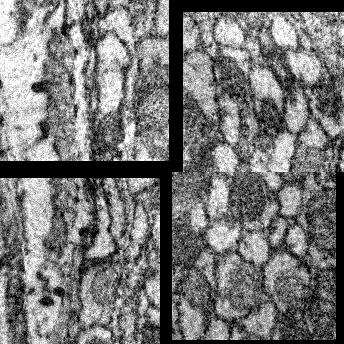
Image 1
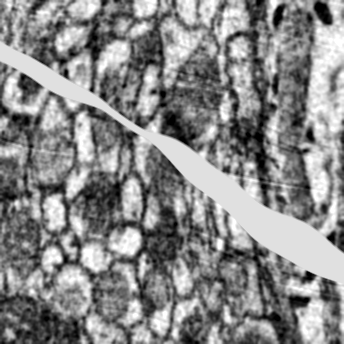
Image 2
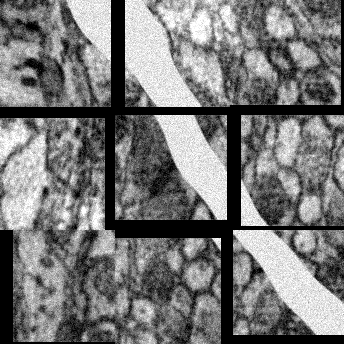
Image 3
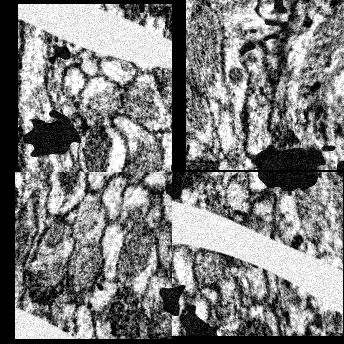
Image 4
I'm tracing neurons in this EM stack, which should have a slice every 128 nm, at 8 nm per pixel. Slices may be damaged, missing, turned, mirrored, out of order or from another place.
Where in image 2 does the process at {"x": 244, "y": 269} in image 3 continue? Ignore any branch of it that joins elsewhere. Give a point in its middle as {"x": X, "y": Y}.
{"x": 92, "y": 256}

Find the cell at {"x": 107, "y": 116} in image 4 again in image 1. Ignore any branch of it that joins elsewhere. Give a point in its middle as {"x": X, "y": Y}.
{"x": 287, "y": 280}

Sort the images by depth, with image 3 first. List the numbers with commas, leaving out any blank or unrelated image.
3, 1, 2, 4

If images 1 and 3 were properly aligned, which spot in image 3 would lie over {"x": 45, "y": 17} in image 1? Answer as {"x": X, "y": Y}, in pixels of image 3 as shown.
{"x": 18, "y": 21}

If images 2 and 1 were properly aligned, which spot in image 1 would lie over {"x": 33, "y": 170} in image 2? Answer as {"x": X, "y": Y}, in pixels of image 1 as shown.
{"x": 327, "y": 170}

